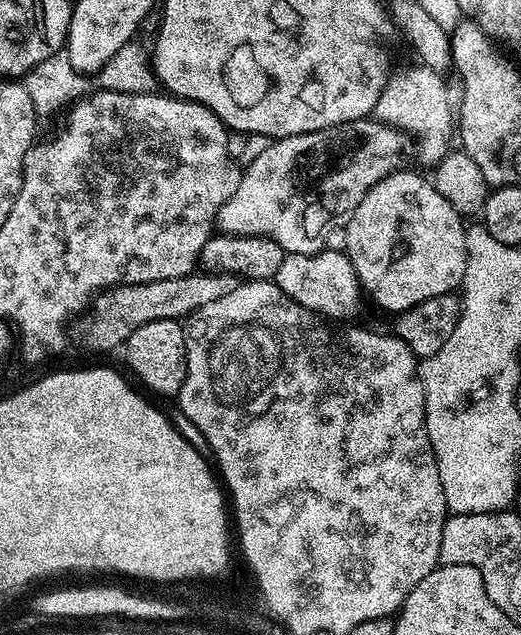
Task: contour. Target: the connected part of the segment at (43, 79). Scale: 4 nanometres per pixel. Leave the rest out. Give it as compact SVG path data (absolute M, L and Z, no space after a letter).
M135 40L128 41L126 47L114 51L110 59L96 73L80 73L70 63L70 59L63 52L54 54L25 73L22 84L26 95L30 95L30 103L34 103L37 118L44 119L55 109L60 108L64 101L73 102L97 89L106 91L122 91L123 93L151 93L157 88L158 82L150 66L150 57Z

